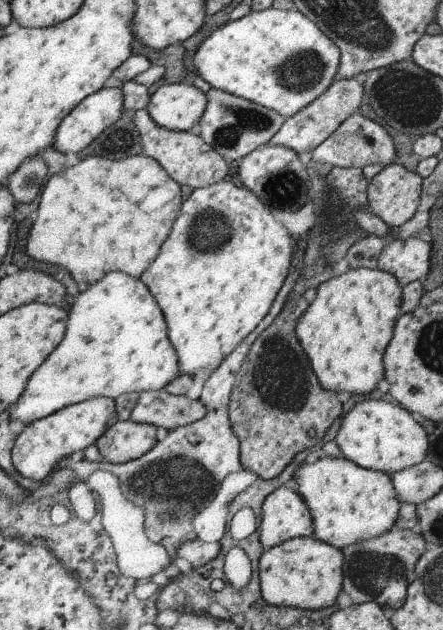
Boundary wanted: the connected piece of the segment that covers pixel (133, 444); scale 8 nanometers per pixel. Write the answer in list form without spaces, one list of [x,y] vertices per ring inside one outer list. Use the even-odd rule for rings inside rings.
[[[117,420],[94,443],[104,461],[124,464],[140,458],[157,443],[155,429],[151,424]]]

